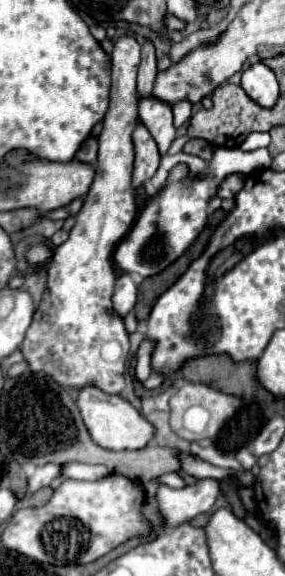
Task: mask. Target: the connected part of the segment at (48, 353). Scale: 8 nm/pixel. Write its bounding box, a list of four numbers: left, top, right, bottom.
[21,35,139,393]

